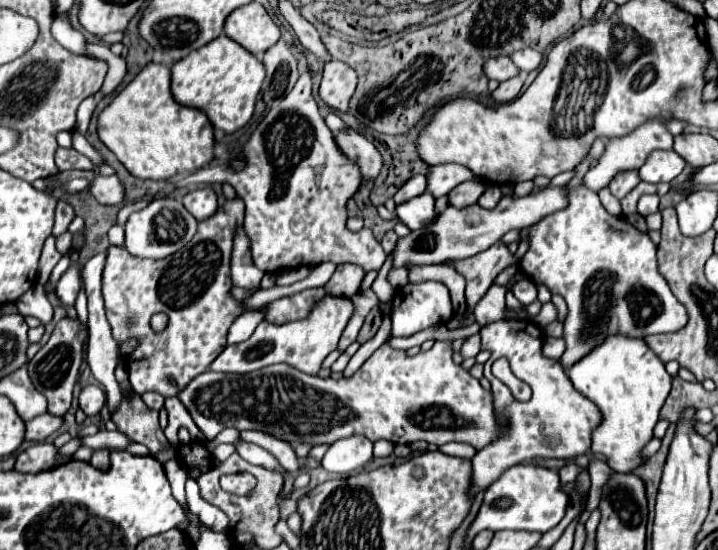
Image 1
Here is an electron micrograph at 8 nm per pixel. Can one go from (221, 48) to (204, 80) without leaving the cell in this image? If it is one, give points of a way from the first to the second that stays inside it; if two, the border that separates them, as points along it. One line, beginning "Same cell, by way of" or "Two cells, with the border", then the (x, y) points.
Same cell, by way of (201, 77)

